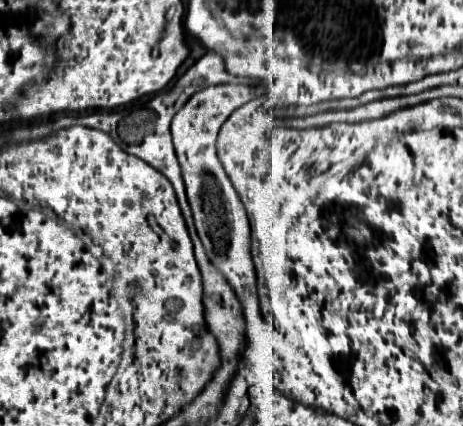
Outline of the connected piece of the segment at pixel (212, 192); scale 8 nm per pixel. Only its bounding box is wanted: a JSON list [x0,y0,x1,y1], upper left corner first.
[172,85,258,293]

